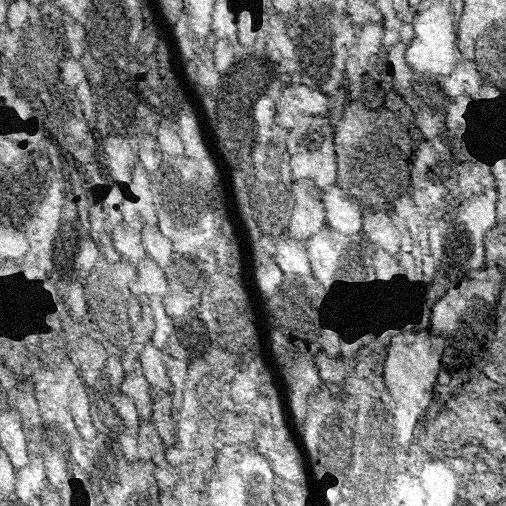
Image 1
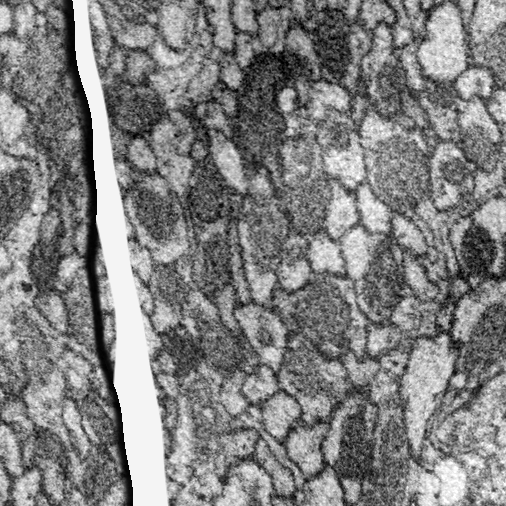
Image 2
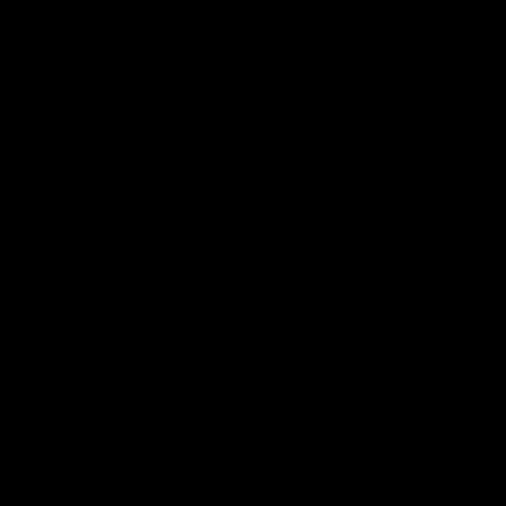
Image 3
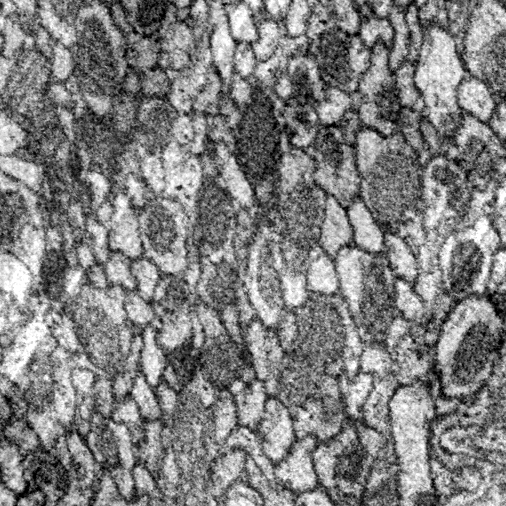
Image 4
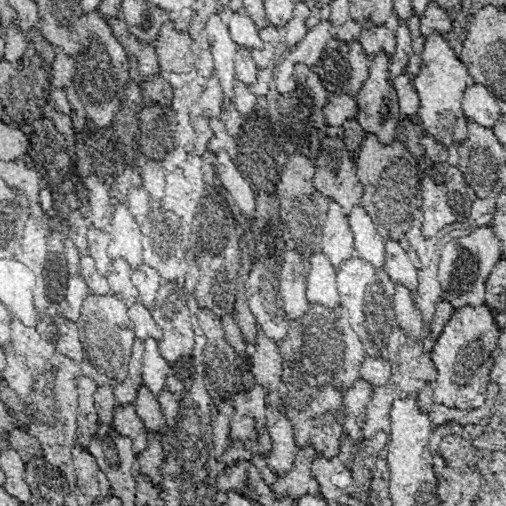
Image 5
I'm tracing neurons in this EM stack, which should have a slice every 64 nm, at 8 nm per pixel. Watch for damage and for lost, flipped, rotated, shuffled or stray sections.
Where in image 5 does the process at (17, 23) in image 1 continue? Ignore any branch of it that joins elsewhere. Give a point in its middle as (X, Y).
(16, 45)

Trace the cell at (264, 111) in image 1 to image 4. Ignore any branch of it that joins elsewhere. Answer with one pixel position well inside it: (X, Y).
(285, 88)

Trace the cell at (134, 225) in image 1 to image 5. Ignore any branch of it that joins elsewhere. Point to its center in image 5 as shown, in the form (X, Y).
(120, 274)

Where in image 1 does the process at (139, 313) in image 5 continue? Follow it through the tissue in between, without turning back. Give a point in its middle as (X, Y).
(150, 279)

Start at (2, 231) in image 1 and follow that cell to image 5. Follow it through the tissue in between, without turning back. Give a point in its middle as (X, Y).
(11, 281)

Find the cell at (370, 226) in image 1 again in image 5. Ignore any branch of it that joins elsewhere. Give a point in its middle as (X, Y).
(399, 266)

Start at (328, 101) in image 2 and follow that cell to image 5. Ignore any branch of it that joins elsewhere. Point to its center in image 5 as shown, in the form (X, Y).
(340, 107)

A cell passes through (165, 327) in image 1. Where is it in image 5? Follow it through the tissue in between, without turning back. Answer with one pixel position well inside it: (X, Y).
(155, 367)

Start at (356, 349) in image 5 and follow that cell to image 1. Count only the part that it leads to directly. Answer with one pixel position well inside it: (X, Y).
(299, 307)

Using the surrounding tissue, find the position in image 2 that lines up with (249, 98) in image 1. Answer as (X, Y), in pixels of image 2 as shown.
(271, 90)

